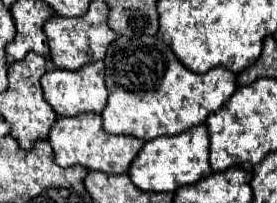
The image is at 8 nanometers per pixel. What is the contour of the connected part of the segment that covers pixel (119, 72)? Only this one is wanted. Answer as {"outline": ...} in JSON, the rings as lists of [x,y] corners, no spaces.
{"outline":[[[141,36],[141,38],[117,38],[105,56],[107,64],[107,90],[109,90],[109,102],[103,110],[103,128],[109,134],[131,134],[141,140],[153,140],[159,136],[173,136],[179,134],[191,126],[203,124],[205,118],[219,110],[237,90],[237,76],[227,70],[225,66],[211,68],[205,74],[195,74],[187,70],[177,56],[171,52],[171,48],[163,42],[161,36]]]}

